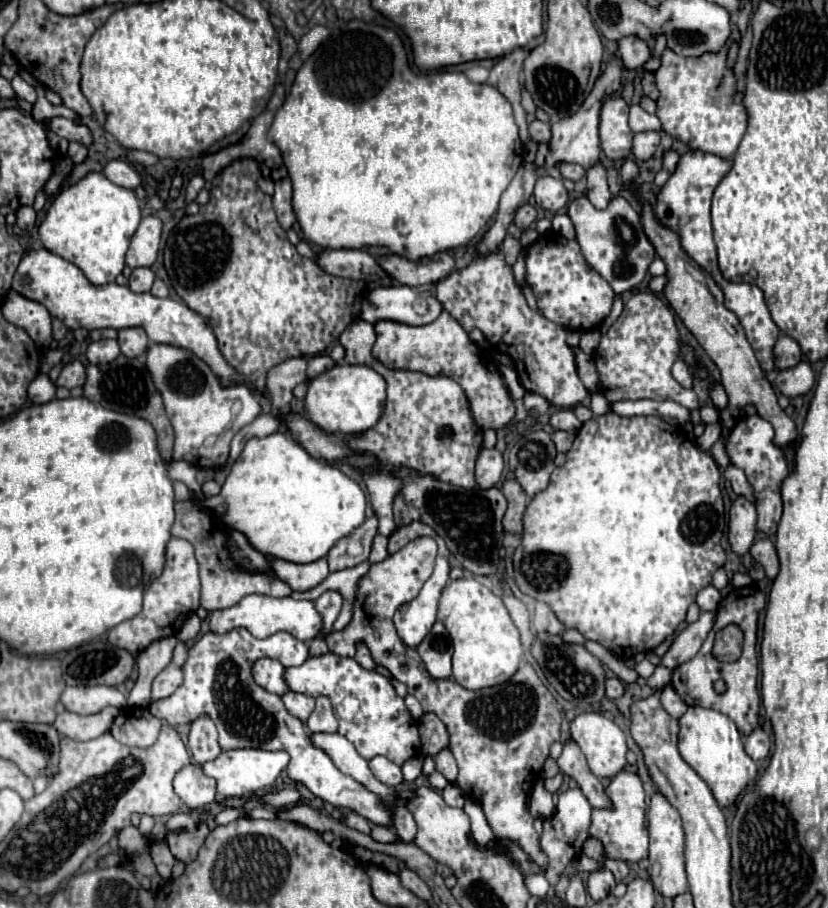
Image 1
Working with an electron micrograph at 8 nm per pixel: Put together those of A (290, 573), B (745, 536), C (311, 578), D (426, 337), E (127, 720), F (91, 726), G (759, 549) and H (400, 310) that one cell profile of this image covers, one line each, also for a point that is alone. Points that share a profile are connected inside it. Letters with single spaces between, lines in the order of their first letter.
A C
B
D
E
F
G
H

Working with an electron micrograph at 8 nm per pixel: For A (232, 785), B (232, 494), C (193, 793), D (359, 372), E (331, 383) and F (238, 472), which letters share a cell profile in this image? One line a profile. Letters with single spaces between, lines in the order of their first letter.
A
B F
C
D E

